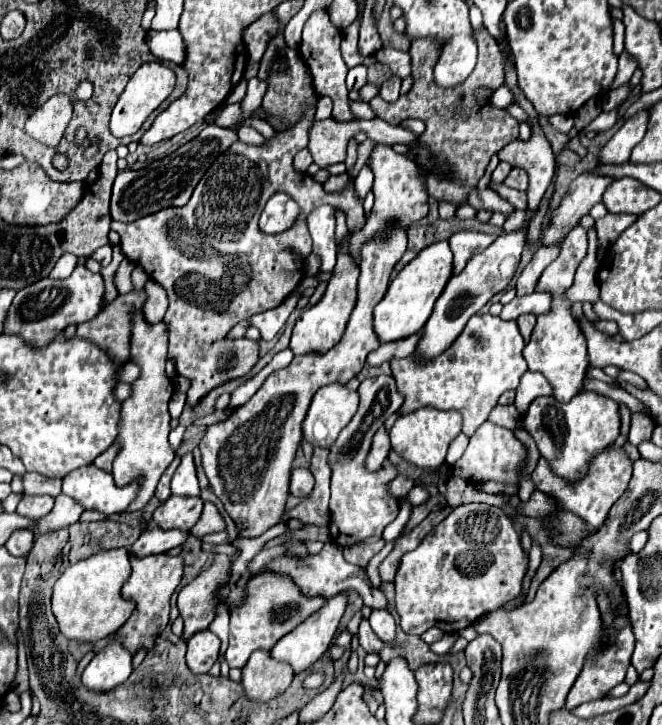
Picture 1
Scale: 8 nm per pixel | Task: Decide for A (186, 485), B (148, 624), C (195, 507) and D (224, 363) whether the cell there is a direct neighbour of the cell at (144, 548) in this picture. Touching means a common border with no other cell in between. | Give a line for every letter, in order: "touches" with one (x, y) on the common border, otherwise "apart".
A: apart
B: touches (146, 555)
C: touches (170, 529)
D: apart

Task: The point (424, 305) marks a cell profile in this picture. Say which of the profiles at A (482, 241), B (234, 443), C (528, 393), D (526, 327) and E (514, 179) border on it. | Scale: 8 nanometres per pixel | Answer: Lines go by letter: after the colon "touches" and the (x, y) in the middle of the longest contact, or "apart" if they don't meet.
A: touches (452, 255)
B: touches (373, 315)
C: apart
D: apart
E: apart

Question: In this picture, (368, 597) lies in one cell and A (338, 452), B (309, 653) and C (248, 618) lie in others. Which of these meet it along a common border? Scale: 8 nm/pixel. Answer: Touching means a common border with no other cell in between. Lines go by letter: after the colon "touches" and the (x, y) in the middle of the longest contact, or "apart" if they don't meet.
A: touches (336, 543)
B: touches (335, 595)
C: touches (295, 585)

